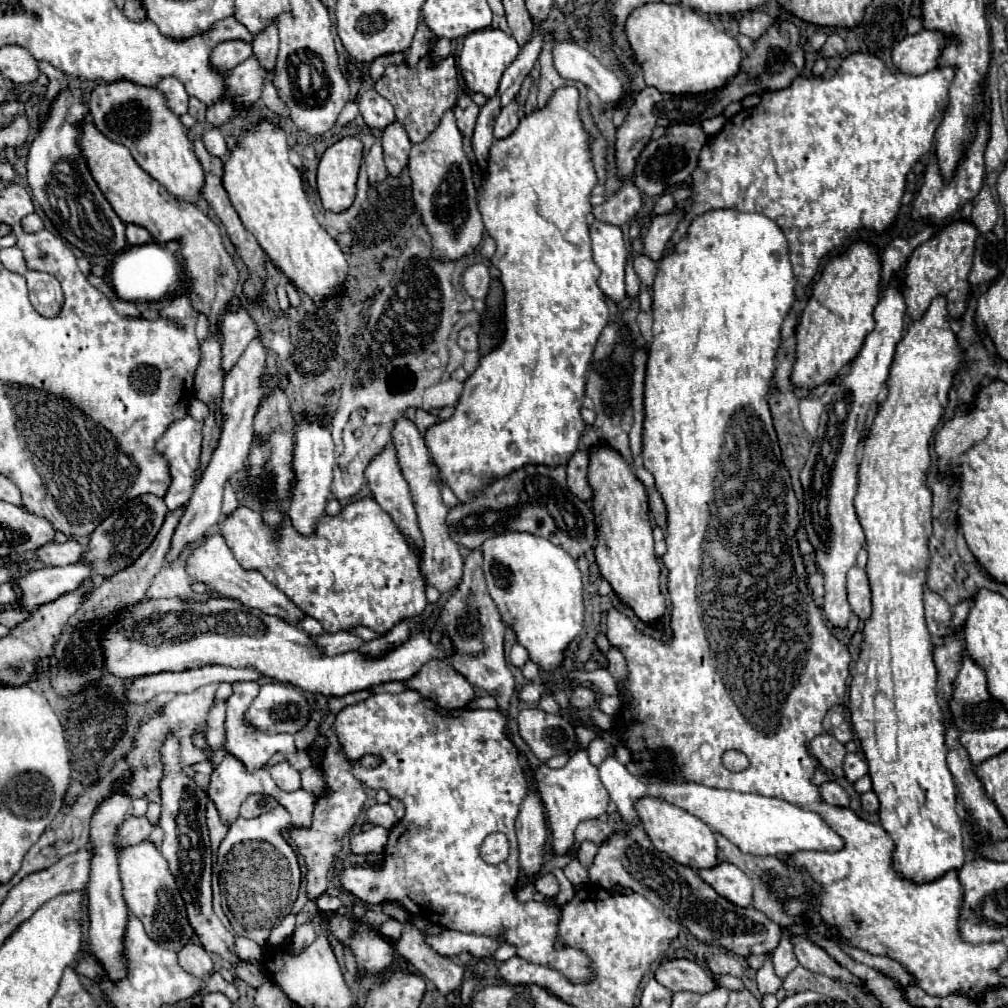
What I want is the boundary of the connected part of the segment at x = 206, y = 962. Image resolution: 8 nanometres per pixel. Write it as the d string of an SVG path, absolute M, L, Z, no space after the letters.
M189 943L179 951L179 965L195 977L207 977L213 969L213 961L207 951L195 943Z

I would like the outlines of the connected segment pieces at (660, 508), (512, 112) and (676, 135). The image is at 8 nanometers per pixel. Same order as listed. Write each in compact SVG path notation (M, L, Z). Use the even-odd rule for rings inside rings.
M655 487L647 489L647 495L649 495L649 509L651 509L651 515L655 519L655 523L665 529L667 525L667 511L665 511L665 503L661 499L661 495L655 491Z
M513 101L501 109L501 113L495 121L495 139L509 137L517 125L519 125L519 115L517 115L517 103Z
M671 125L667 127L665 135L657 141L649 141L649 145L643 149L643 153L637 159L635 165L635 183L637 187L647 195L659 195L667 189L671 189L675 183L685 181L697 167L699 151L707 143L707 135L699 125Z

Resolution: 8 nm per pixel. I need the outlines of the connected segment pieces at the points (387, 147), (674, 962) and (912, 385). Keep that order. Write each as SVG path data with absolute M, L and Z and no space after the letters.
M395 121L383 129L381 145L383 145L383 159L385 159L385 167L387 167L389 175L391 177L401 175L401 171L407 165L411 141L399 121Z
M671 959L669 963L659 965L655 979L671 991L709 993L717 989L715 977L693 959Z
M935 297L929 305L929 309L923 313L921 319L911 321L907 325L907 331L903 339L899 341L895 349L895 359L891 365L891 381L889 381L889 395L881 403L875 419L871 421L869 427L869 437L863 445L863 459L859 463L859 489L855 495L855 511L859 517L859 523L863 525L865 531L865 541L867 541L867 577L871 585L871 617L865 621L863 627L863 643L861 643L861 653L855 661L855 667L851 671L851 685L849 685L849 711L851 711L851 725L861 741L861 749L865 753L867 765L869 765L869 777L873 783L873 791L879 797L879 819L883 829L889 833L889 837L895 841L895 853L891 857L891 863L895 865L895 873L899 877L907 877L909 881L935 881L935 877L943 877L947 869L961 869L965 863L965 839L963 839L963 823L957 815L957 793L955 793L955 783L953 775L947 767L947 745L945 745L945 713L941 705L941 697L937 691L937 667L933 663L933 643L931 635L925 623L925 609L923 609L923 591L925 591L925 581L927 581L927 565L929 565L929 537L933 533L931 529L931 491L925 485L925 473L929 471L929 439L933 435L933 429L937 427L939 419L943 417L943 411L947 407L947 393L953 383L953 375L957 373L959 365L963 361L963 349L957 341L955 331L951 329L951 319L947 315L947 301L945 297Z

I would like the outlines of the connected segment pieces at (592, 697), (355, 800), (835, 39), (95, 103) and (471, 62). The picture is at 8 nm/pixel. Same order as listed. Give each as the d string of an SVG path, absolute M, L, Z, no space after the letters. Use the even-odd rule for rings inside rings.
M575 687L569 705L575 709L591 709L597 703L597 693L591 687Z
M371 689L347 693L343 697L327 697L329 711L327 711L327 717L323 719L319 731L321 731L321 735L327 737L329 745L325 747L319 765L321 765L321 771L323 771L327 789L331 789L331 793L329 795L323 795L323 797L319 797L315 801L315 811L313 811L313 817L311 817L311 825L309 827L287 825L287 833L293 839L293 843L297 845L297 851L303 855L305 865L307 865L305 879L307 879L307 897L309 897L309 901L315 901L321 893L325 893L329 889L329 869L333 867L335 859L339 857L339 853L343 849L343 843L341 841L343 841L345 835L349 835L353 831L353 825L355 825L357 817L361 815L363 803L367 799L367 793L365 793L363 785L351 773L351 763L341 753L341 747L339 747L339 741L335 737L335 731L331 729L333 727L333 719L335 719L335 715L345 705L353 705L353 703L365 701L369 695L371 695Z
M835 33L829 35L827 41L825 41L825 45L821 47L821 55L823 57L837 57L843 51L845 51L845 41L839 35L835 35Z
M127 79L97 85L91 91L89 109L95 127L111 141L131 149L133 159L171 195L195 203L203 189L203 167L193 153L193 143L177 115L167 109L165 97L155 87L143 87Z
M481 29L467 35L463 49L459 53L459 69L467 87L475 93L483 93L485 97L493 97L497 93L503 71L511 65L517 53L519 53L519 45L515 37L503 33L501 29Z

